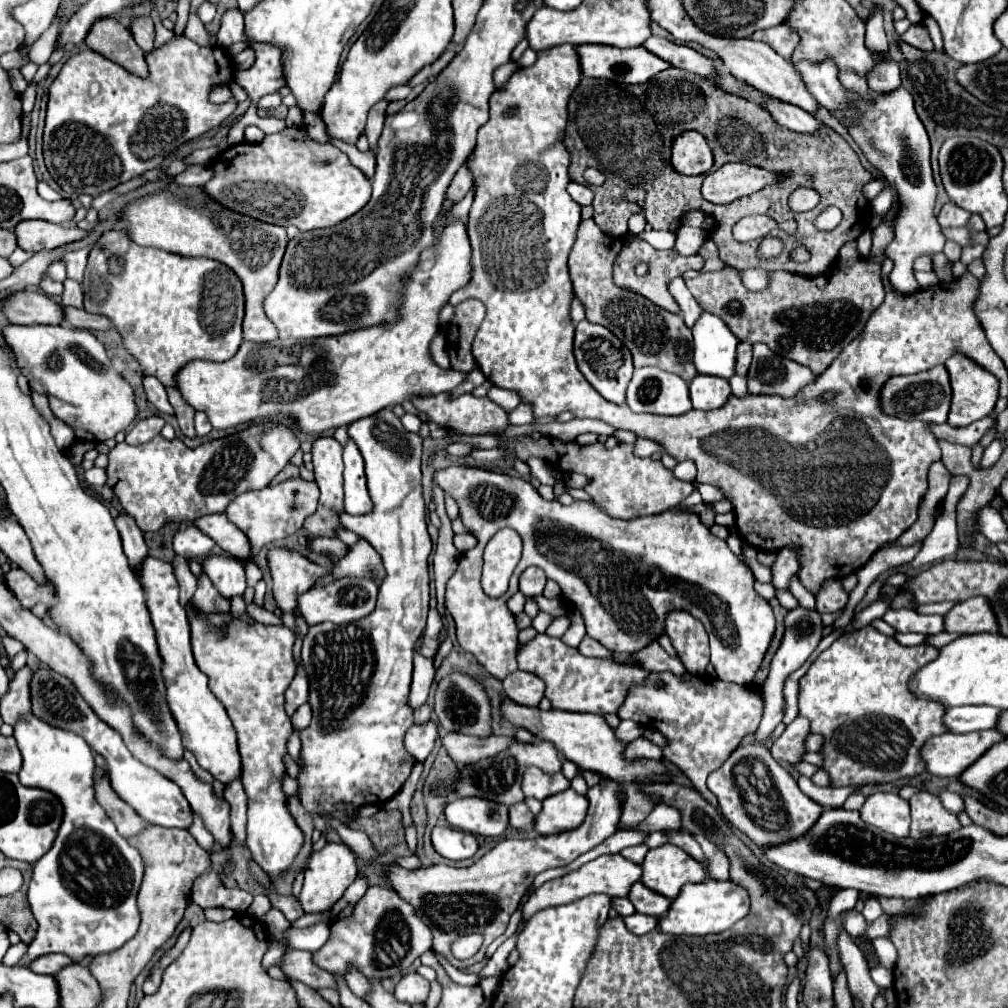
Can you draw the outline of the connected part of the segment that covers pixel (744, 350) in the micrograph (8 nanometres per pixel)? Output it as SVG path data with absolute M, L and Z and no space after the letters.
M740 343L738 345L738 357L736 357L736 373L746 375L748 367L752 361L752 345L750 343Z

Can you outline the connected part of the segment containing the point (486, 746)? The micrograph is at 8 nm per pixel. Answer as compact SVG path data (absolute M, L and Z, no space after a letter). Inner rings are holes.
M448 733L442 739L442 747L446 747L448 753L450 753L450 757L456 763L462 763L462 765L478 763L480 759L494 757L494 755L506 751L514 743L518 743L514 737L496 737L496 735L490 735L486 739L478 739L478 737L460 735L460 733Z

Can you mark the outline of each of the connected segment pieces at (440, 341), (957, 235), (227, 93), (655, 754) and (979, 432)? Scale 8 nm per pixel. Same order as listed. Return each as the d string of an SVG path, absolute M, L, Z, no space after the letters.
M438 332L432 340L430 351L433 360L441 368L451 368L450 360L446 351L446 342L442 332Z
M958 227L958 229L942 229L942 233L944 233L948 239L956 241L960 247L968 247L968 245L972 243L970 231L968 231L966 227Z
M229 86L216 87L209 95L209 100L214 104L222 104L233 97L231 93Z
M638 737L636 741L632 741L626 751L624 751L624 759L626 761L636 761L636 759L654 759L654 761L660 761L662 759L662 749L656 747L654 743L650 743L648 739L644 737Z
M984 417L984 419L978 419L974 421L974 425L968 425L968 427L952 427L948 423L942 423L942 425L932 425L932 433L934 437L938 439L946 439L950 443L960 443L960 445L976 445L992 427L994 427L994 417Z

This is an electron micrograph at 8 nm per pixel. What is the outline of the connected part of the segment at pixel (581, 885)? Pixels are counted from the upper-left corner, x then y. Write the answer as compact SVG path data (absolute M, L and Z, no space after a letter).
M600 855L598 859L582 865L578 871L572 871L554 881L546 881L542 887L538 887L524 903L522 921L528 921L528 917L540 909L570 903L570 901L576 901L576 899L582 899L582 897L594 895L594 893L604 893L608 897L626 897L632 883L636 883L640 877L642 877L642 867L624 859L622 855Z

